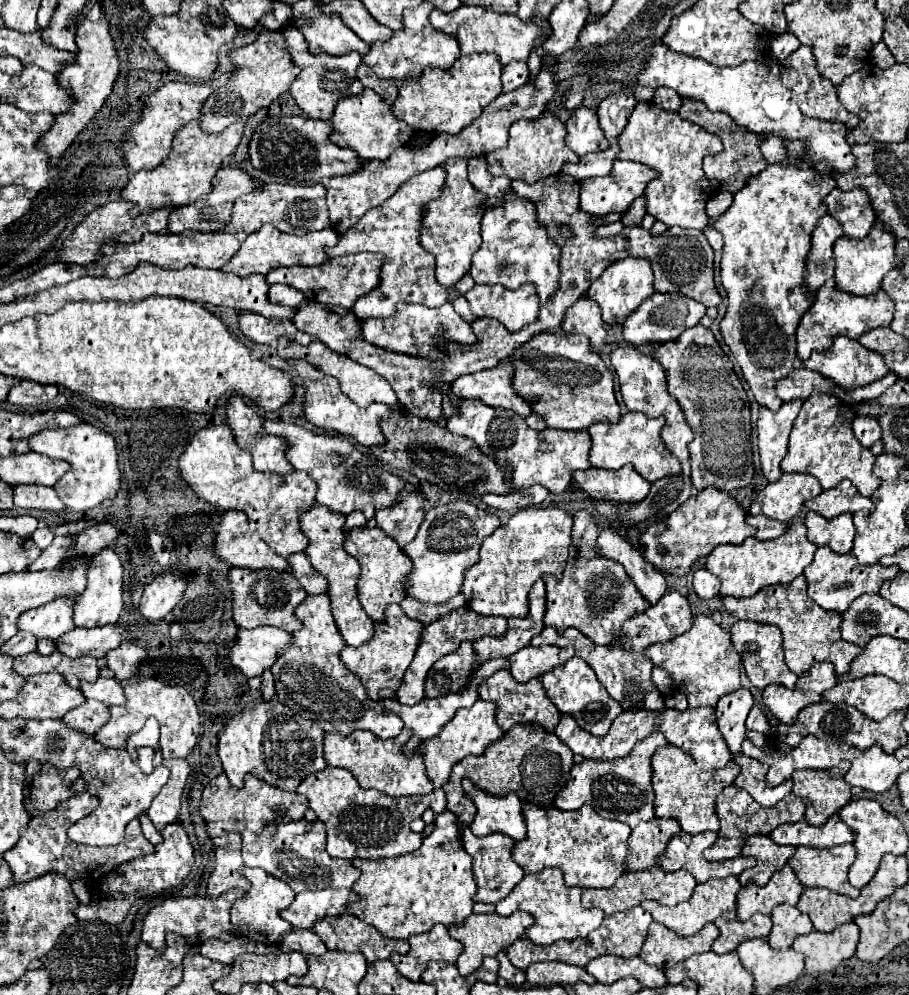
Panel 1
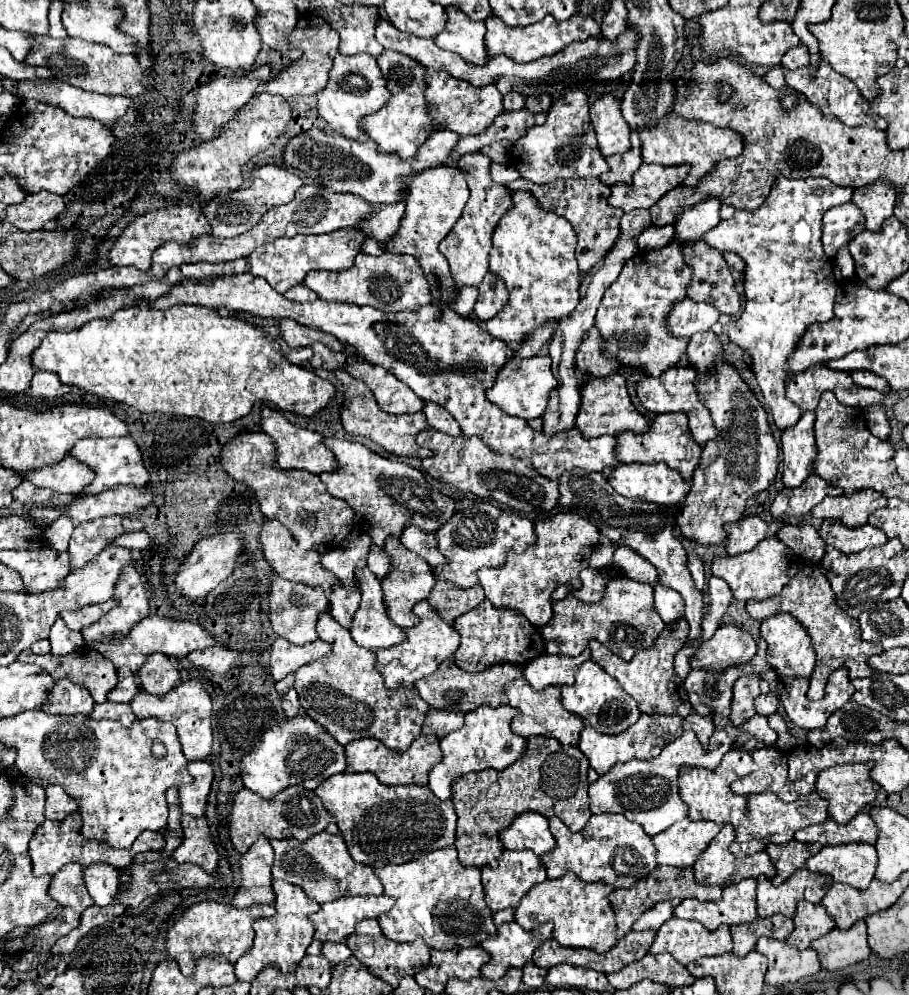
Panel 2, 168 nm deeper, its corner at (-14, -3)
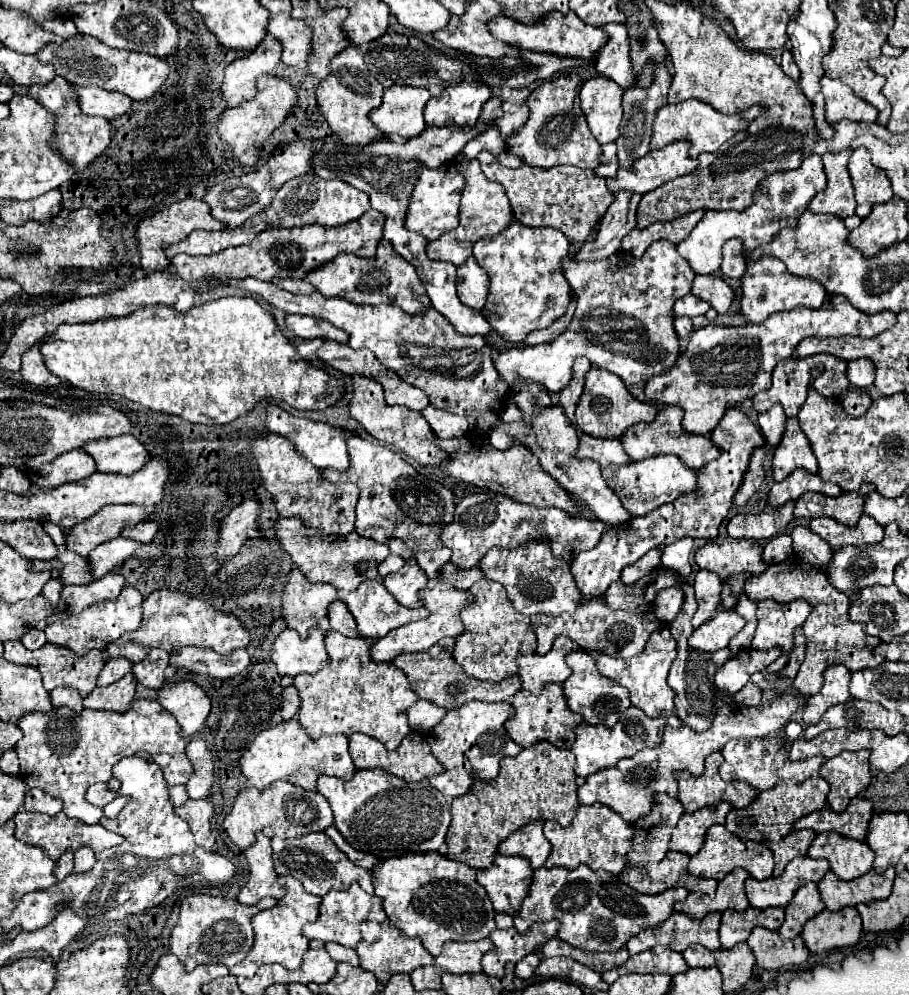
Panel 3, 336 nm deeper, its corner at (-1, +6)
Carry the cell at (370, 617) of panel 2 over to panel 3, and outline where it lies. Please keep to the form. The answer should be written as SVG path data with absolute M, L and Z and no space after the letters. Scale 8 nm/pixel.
M363 582L345 598L349 612L357 622L361 638L377 640L389 630L425 618L425 608L405 608L385 590L381 582Z

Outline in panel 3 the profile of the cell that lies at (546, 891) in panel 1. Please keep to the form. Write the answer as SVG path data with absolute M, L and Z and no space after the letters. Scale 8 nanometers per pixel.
M589 866L569 868L537 868L533 882L519 912L513 916L517 932L525 932L533 922L559 920L557 938L587 950L613 952L627 944L627 940L645 926L657 926L673 912L673 904L683 900L689 892L685 888L669 888L657 896L645 896L625 886L609 872L597 872Z

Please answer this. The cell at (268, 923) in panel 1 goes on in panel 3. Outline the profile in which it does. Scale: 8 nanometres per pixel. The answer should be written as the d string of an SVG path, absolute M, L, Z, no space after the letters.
M293 876L279 878L279 884L287 890L287 894L281 900L277 900L277 904L273 908L263 910L253 916L251 924L253 924L253 932L255 932L255 942L253 942L253 948L249 950L249 954L245 956L245 960L231 968L233 976L253 978L255 970L263 964L281 964L289 970L297 970L301 966L303 952L309 948L309 940L301 934L301 928L305 922L311 922L317 918L321 898L307 894L301 888L301 882Z

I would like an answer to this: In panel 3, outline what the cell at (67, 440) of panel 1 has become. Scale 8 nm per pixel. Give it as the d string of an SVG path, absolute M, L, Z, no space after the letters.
M131 434L115 438L99 438L83 444L85 452L95 460L99 472L133 474L149 460L147 448Z

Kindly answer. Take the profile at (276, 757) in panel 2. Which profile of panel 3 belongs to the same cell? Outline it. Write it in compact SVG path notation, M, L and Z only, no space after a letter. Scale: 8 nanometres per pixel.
M283 720L281 724L259 732L257 738L243 752L239 766L247 782L257 790L265 790L275 780L287 780L291 784L301 786L303 790L315 790L315 780L319 774L341 778L351 778L355 774L355 764L349 754L347 736L337 734L313 740L307 736L299 720Z

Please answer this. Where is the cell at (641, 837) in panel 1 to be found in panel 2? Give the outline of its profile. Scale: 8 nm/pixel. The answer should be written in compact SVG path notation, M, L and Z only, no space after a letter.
M682 819L674 823L662 835L652 837L658 865L692 867L706 845L720 833L720 829L722 825L712 821Z

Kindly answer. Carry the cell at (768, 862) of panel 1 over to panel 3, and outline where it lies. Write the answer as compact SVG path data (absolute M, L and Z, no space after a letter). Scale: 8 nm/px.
M793 830L793 834L783 836L781 840L765 840L763 844L773 852L775 856L775 870L773 876L781 876L785 866L797 858L797 856L805 856L809 844L813 842L815 834L813 830Z

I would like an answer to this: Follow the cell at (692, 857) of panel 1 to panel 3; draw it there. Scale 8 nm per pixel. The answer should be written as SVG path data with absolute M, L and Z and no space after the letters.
M713 824L709 830L707 830L707 836L703 840L703 846L697 854L691 856L689 860L689 874L693 876L703 876L703 878L715 878L715 880L721 880L723 876L727 876L731 870L735 868L745 868L753 878L757 880L765 880L771 876L773 872L773 854L767 846L763 844L757 844L757 842L751 842L751 840L739 840L737 836L729 834L725 830L725 826L721 824Z

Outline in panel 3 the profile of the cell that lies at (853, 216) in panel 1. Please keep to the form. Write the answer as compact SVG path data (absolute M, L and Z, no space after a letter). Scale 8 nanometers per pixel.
M857 148L851 158L849 158L849 176L855 188L855 200L857 200L857 210L855 214L865 218L873 204L877 202L889 202L893 198L891 182L887 174L871 164L869 150L867 148Z

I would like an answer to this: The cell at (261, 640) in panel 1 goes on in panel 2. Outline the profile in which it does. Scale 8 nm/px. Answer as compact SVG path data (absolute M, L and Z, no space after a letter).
M278 637L272 645L270 655L270 671L276 681L284 679L288 673L294 673L298 667L306 663L314 663L316 659L322 659L324 655L330 655L330 645L326 641L314 641L306 645L294 645L288 639Z

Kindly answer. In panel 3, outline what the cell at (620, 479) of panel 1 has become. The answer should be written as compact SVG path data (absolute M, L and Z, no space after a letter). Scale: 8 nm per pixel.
M653 456L641 462L629 462L625 466L605 466L603 478L609 486L613 486L615 494L633 516L645 516L647 512L669 504L677 500L677 496L695 488L695 472L685 468L677 456Z

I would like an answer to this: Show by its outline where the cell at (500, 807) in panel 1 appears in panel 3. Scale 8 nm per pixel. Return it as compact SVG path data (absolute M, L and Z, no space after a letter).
M535 820L525 826L521 826L517 832L513 832L509 838L505 838L499 844L499 854L505 856L525 856L531 860L533 868L541 868L551 852L551 844L547 842L543 834L543 822Z

